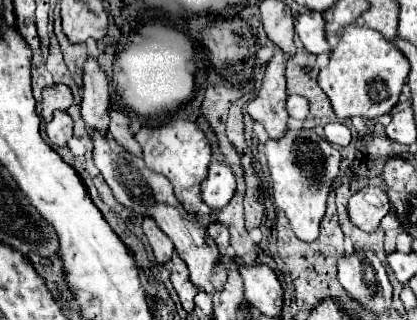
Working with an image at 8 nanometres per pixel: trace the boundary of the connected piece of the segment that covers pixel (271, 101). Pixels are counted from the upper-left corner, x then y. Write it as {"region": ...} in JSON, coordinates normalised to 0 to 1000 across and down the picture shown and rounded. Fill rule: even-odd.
{"region":[[[655,147],[655,178],[640,203],[626,278],[607,316],[592,322],[592,353],[631,384],[650,434],[669,434],[688,403],[688,347],[683,347],[683,166]]]}

